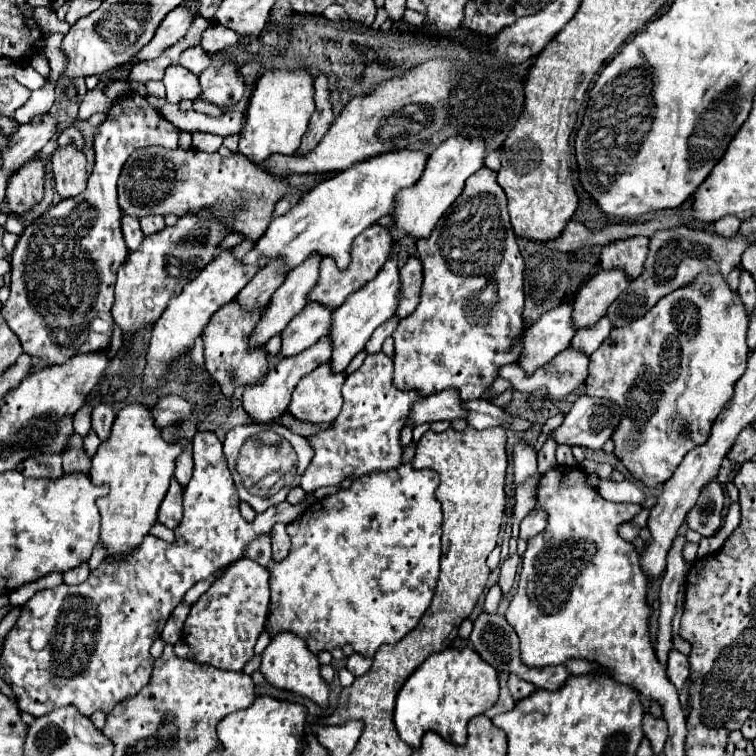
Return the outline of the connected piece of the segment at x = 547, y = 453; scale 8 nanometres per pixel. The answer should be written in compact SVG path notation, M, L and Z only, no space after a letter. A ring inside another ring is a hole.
M547 440L547 442L543 444L543 448L541 448L539 456L537 456L539 474L547 472L547 468L553 468L553 466L557 464L557 460L555 460L555 448L557 448L557 444L555 444L553 440Z

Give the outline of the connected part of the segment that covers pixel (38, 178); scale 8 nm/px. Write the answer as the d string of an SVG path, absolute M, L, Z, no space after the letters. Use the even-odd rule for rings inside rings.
M33 158L17 174L11 176L5 200L11 216L23 218L31 212L35 204L43 200L43 178L45 178L45 166L41 164L39 158Z

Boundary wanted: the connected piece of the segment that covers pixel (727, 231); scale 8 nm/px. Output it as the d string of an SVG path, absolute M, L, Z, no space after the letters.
M727 216L727 218L721 218L719 222L715 222L715 232L717 232L719 236L733 238L733 236L739 232L739 226L741 226L741 220L739 220L739 218Z

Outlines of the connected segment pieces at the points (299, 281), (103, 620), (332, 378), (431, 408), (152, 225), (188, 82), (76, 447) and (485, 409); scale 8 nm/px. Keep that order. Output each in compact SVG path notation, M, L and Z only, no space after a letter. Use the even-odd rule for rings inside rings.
M309 256L309 260L287 274L285 282L279 286L279 290L275 290L259 318L259 324L249 336L251 348L265 346L269 338L279 334L285 324L305 308L307 294L319 280L319 264L319 256Z
M197 432L193 438L193 478L183 490L183 504L185 514L181 524L175 528L177 542L167 544L161 538L145 536L139 550L135 550L129 558L123 562L101 562L97 570L89 574L89 578L83 584L77 586L65 586L59 584L55 588L39 590L21 610L19 620L11 628L11 632L5 636L3 654L1 654L1 676L7 684L15 686L17 706L21 712L29 712L31 716L45 716L55 708L61 706L75 706L83 716L91 716L93 712L101 710L109 714L115 704L121 700L135 696L143 686L149 684L153 658L149 654L151 644L161 636L167 618L175 610L175 606L183 600L185 592L195 586L199 580L209 578L215 570L243 558L245 546L257 538L259 534L265 534L273 528L273 524L293 522L307 506L307 496L299 504L281 502L279 506L273 506L265 510L263 514L257 514L255 522L249 524L239 514L239 496L237 488L233 484L227 458L223 454L221 442L213 432ZM41 628L49 634L49 642L43 650L33 650L29 646L29 634Z
M321 364L307 376L303 376L293 392L293 400L287 410L295 420L321 424L333 422L339 416L343 398L341 386L345 382L345 374L333 374L329 364Z
M443 390L425 396L423 400L415 402L415 408L411 408L411 416L407 418L407 426L421 426L427 422L437 420L455 420L465 418L467 410L461 406L459 394L455 390Z
M145 216L145 218L141 218L141 228L143 228L145 236L151 236L155 232L161 232L165 228L163 216Z
M169 66L163 78L163 84L167 88L165 99L148 99L149 103L160 110L166 103L179 104L181 100L197 100L201 98L199 78L183 66Z
M73 434L69 450L65 450L61 456L63 456L63 472L65 474L73 474L73 472L89 474L91 458L85 454L85 450L83 450L83 438L79 434Z
M483 398L479 400L469 400L467 408L471 410L471 416L467 416L467 424L483 430L483 428L491 428L491 426L507 426L511 430L529 430L531 422L523 420L519 416L511 416L507 414L503 408L495 406L493 402L487 402Z

